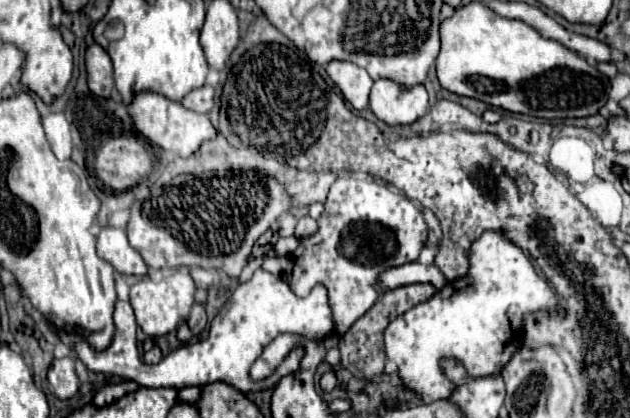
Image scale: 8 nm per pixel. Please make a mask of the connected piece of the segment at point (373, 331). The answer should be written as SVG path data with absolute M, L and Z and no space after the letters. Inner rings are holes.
M423 283L423 285L407 285L403 287L403 295L397 295L397 291L389 291L387 293L387 299L383 297L381 299L381 307L373 307L369 309L367 317L361 317L345 335L343 339L339 341L339 351L341 351L341 365L345 369L349 369L355 377L359 379L371 379L375 375L381 375L383 373L383 365L385 365L385 347L383 347L383 331L385 327L389 325L389 317L393 315L399 315L415 305L419 305L421 301L427 301L429 297L435 295L435 287L429 285L429 283ZM385 303L385 305L383 305Z

